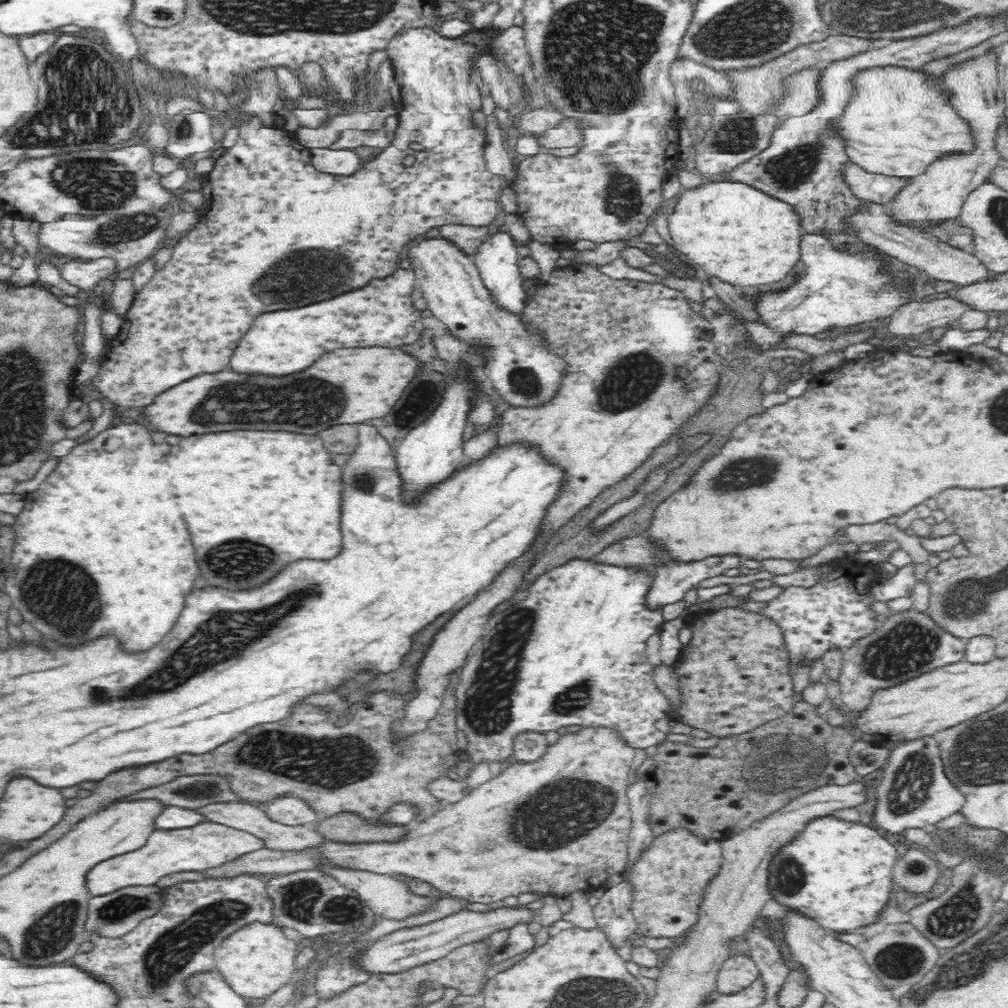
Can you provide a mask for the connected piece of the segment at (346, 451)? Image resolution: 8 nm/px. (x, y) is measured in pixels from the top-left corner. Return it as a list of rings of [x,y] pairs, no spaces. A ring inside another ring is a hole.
[[[354,423],[334,425],[318,435],[338,464],[346,464],[358,446],[358,429]]]

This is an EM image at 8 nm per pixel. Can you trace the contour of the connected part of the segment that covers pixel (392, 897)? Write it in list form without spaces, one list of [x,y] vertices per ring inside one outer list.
[[[328,867],[324,870],[333,876],[341,886],[354,890],[359,898],[370,905],[370,910],[384,919],[403,921],[408,917],[413,917],[425,913],[431,909],[438,901],[432,896],[418,896],[409,890],[402,880],[392,877],[392,874],[376,874],[375,872],[350,870],[338,867]]]

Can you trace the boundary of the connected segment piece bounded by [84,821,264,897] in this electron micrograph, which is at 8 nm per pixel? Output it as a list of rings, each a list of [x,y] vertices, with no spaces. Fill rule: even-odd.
[[[213,821],[174,830],[154,829],[146,844],[140,848],[112,856],[88,868],[88,872],[84,874],[85,889],[91,897],[100,897],[122,888],[150,886],[168,874],[214,868],[216,864],[222,864],[233,857],[242,856],[244,852],[254,852],[262,847],[262,837]]]

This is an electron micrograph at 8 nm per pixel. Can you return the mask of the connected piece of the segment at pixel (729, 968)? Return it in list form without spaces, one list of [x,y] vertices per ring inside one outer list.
[[[748,956],[728,957],[717,975],[717,991],[721,994],[740,992],[759,978],[756,963]]]

